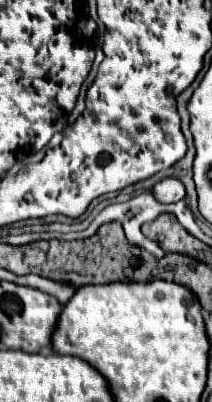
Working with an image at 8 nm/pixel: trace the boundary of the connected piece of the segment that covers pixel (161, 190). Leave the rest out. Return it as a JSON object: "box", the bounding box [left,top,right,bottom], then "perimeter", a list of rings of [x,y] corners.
{"box":[153,179,185,203],"perimeter":[[[163,179],[157,185],[153,185],[153,197],[159,203],[175,203],[185,197],[185,187],[179,179]]]}

